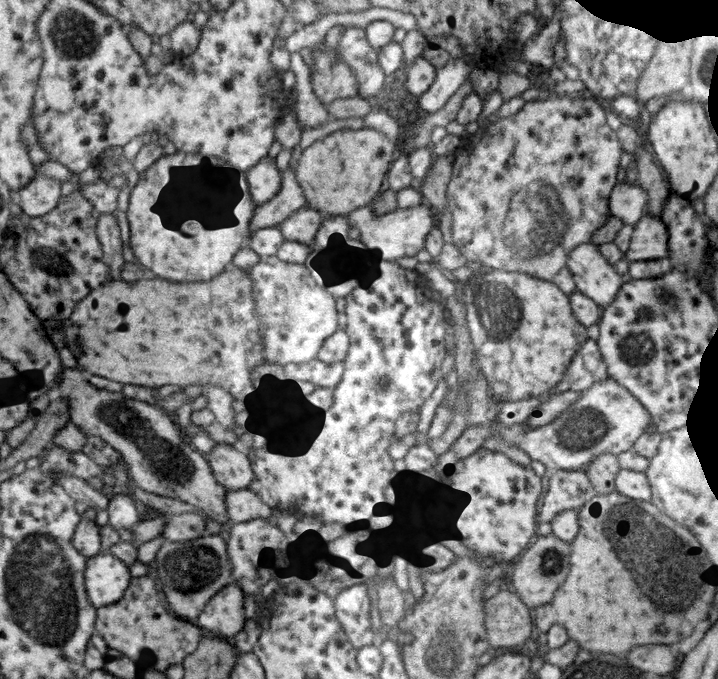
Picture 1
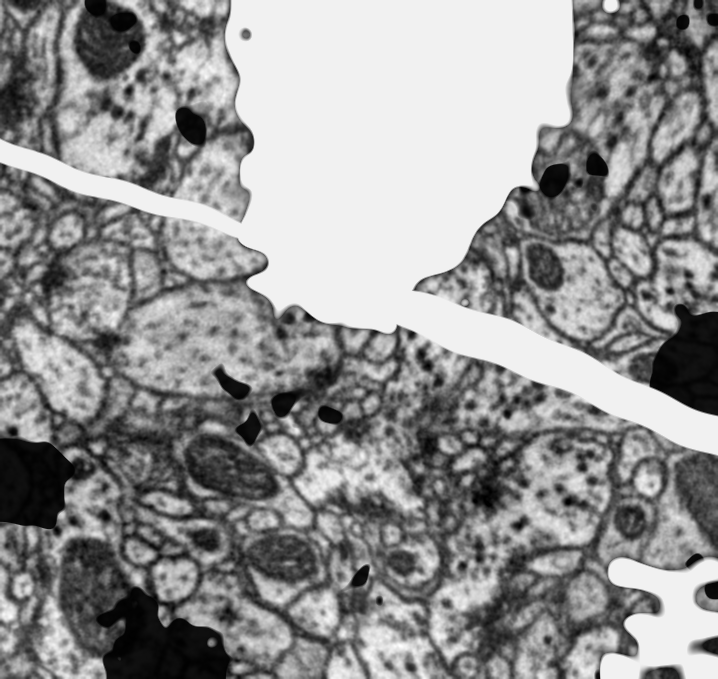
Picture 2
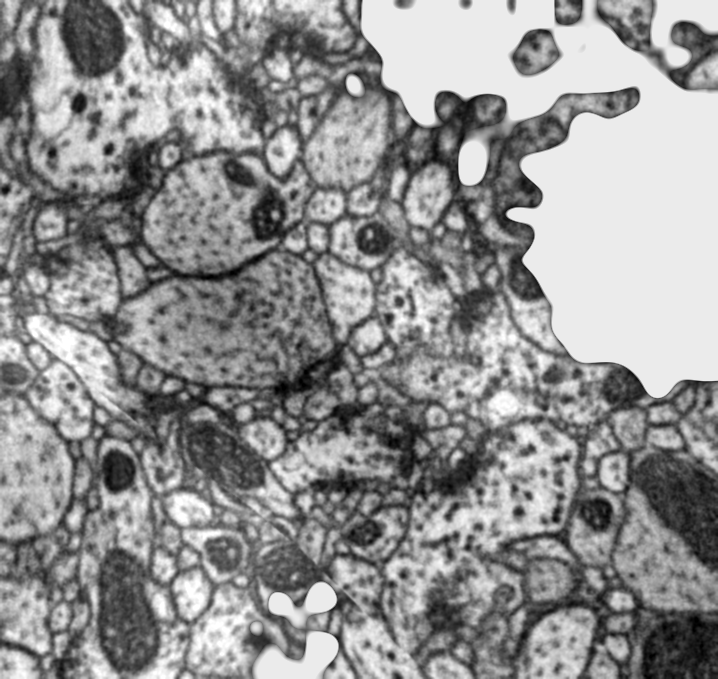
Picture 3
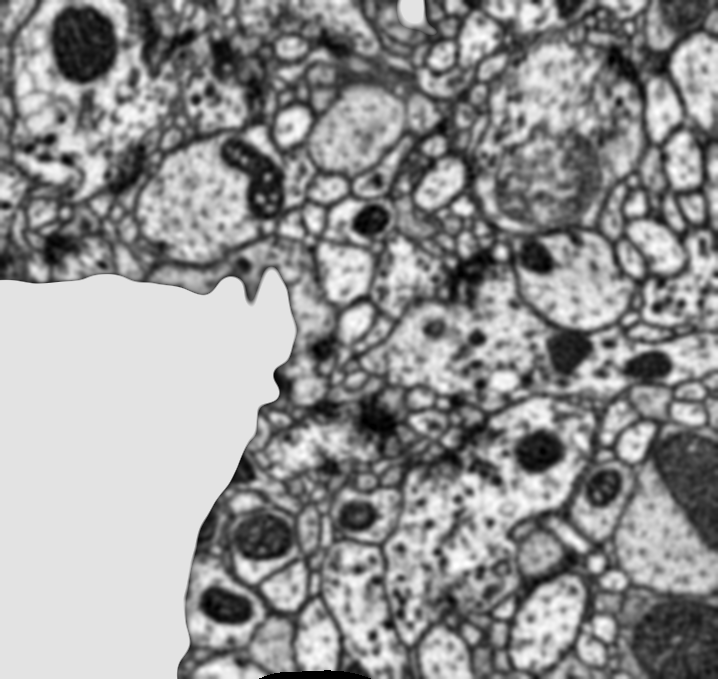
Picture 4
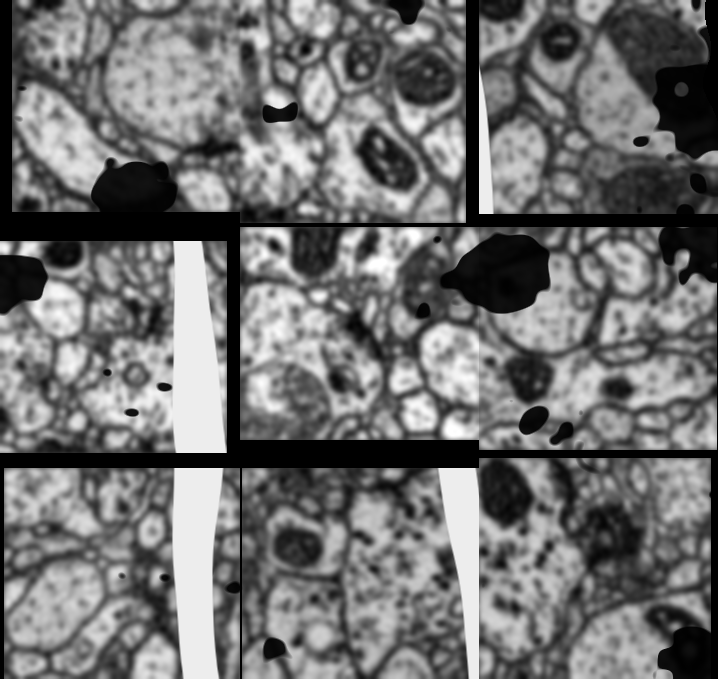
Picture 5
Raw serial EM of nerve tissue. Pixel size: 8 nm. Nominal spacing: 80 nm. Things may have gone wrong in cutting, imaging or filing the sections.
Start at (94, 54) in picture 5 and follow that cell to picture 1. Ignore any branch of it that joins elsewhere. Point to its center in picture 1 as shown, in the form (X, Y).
(109, 233)

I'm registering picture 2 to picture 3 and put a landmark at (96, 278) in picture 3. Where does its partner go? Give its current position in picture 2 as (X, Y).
(106, 291)

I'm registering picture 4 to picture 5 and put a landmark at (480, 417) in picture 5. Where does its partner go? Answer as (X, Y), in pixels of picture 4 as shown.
(508, 389)

